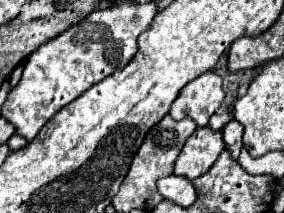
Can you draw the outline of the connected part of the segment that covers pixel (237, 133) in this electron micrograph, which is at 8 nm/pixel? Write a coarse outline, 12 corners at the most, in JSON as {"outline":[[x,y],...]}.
{"outline":[[236,119],[222,129],[226,147],[234,159],[242,149],[244,127]]}

